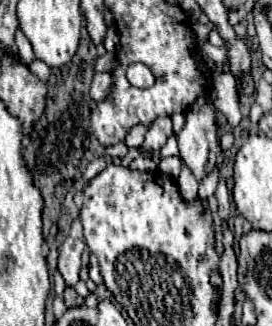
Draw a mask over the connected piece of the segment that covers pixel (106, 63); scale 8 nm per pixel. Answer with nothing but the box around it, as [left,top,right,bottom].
[95,54,115,72]

